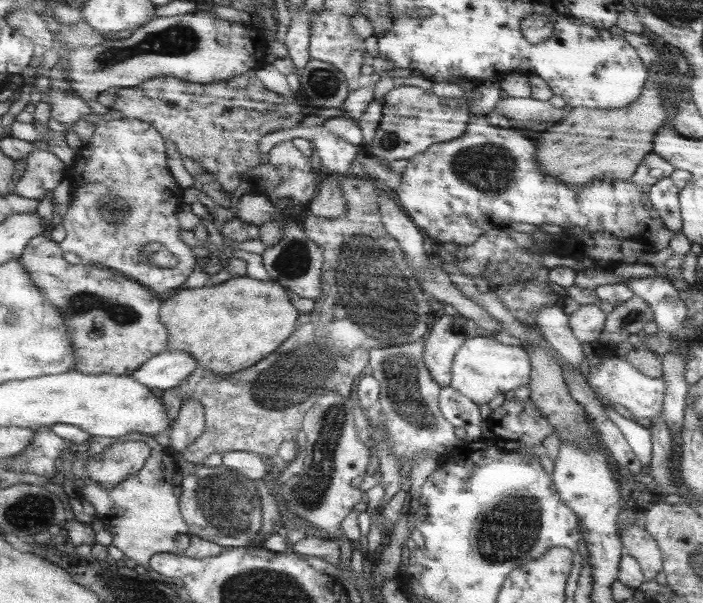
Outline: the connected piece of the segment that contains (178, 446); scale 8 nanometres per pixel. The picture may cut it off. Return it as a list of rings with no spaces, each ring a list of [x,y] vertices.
[[[184,400],[180,414],[169,430],[170,446],[179,452],[199,439],[206,425],[206,412],[199,400]]]

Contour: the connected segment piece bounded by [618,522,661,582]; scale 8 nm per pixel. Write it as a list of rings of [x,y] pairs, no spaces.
[[[634,522],[623,525],[618,535],[622,548],[637,561],[643,580],[654,578],[661,568],[661,555],[654,539]]]

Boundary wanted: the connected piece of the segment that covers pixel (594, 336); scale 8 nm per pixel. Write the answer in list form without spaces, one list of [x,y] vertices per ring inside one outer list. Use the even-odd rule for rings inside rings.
[[[579,305],[579,308],[568,314],[569,329],[577,341],[598,341],[603,330],[606,314],[599,309],[599,305]]]

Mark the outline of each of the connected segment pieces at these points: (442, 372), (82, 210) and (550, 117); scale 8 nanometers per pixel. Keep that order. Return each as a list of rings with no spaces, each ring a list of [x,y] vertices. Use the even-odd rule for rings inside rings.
[[[441,315],[431,319],[423,346],[423,363],[429,376],[440,388],[448,386],[450,366],[457,348],[475,336],[483,335],[471,320],[459,315]]]
[[[123,116],[110,121],[99,120],[95,124],[91,142],[76,150],[73,165],[67,170],[67,178],[73,188],[73,201],[62,217],[66,237],[60,242],[60,247],[65,252],[73,252],[84,263],[113,269],[147,286],[162,298],[168,297],[167,292],[178,290],[179,286],[193,274],[197,257],[191,246],[185,244],[180,237],[182,229],[177,220],[177,212],[183,204],[181,202],[183,188],[177,185],[167,166],[165,138],[151,122]],[[151,242],[159,242],[174,254],[178,258],[177,266],[163,268],[149,262],[143,256],[143,248],[145,244]]]
[[[502,97],[493,109],[509,120],[519,120],[525,128],[533,127],[536,123],[551,124],[563,118],[563,109],[553,107],[548,101],[540,101],[531,97]]]

